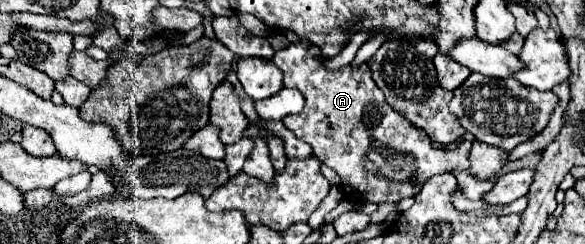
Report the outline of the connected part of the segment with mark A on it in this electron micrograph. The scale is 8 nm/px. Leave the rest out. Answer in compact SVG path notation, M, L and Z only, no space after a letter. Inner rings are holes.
M297 41L275 53L273 63L285 75L285 87L299 89L305 97L301 115L287 115L283 123L305 143L313 147L313 155L337 171L341 187L349 197L369 203L401 201L417 195L423 181L433 175L451 173L457 181L467 183L471 177L467 153L471 143L465 141L455 151L435 149L423 129L411 125L401 113L395 113L381 89L371 79L367 63L359 67L345 65L331 71L323 65L323 55L309 53L309 41Z

